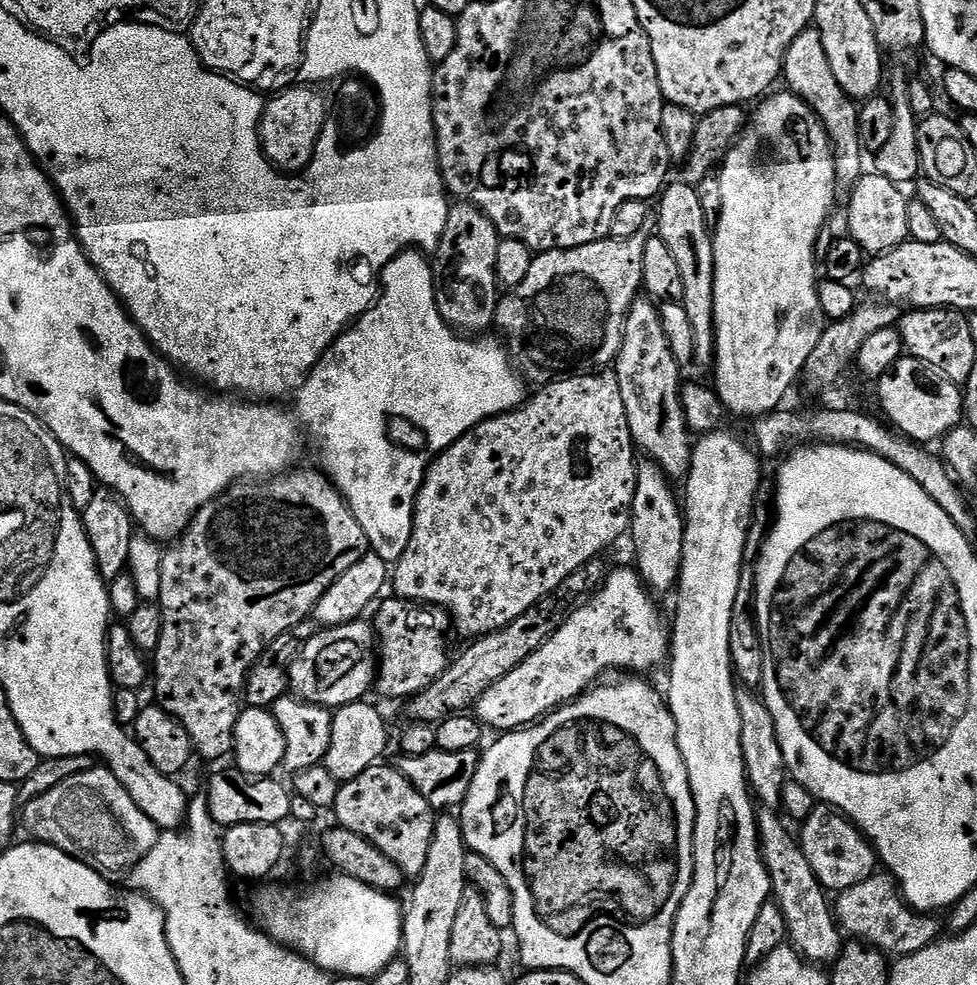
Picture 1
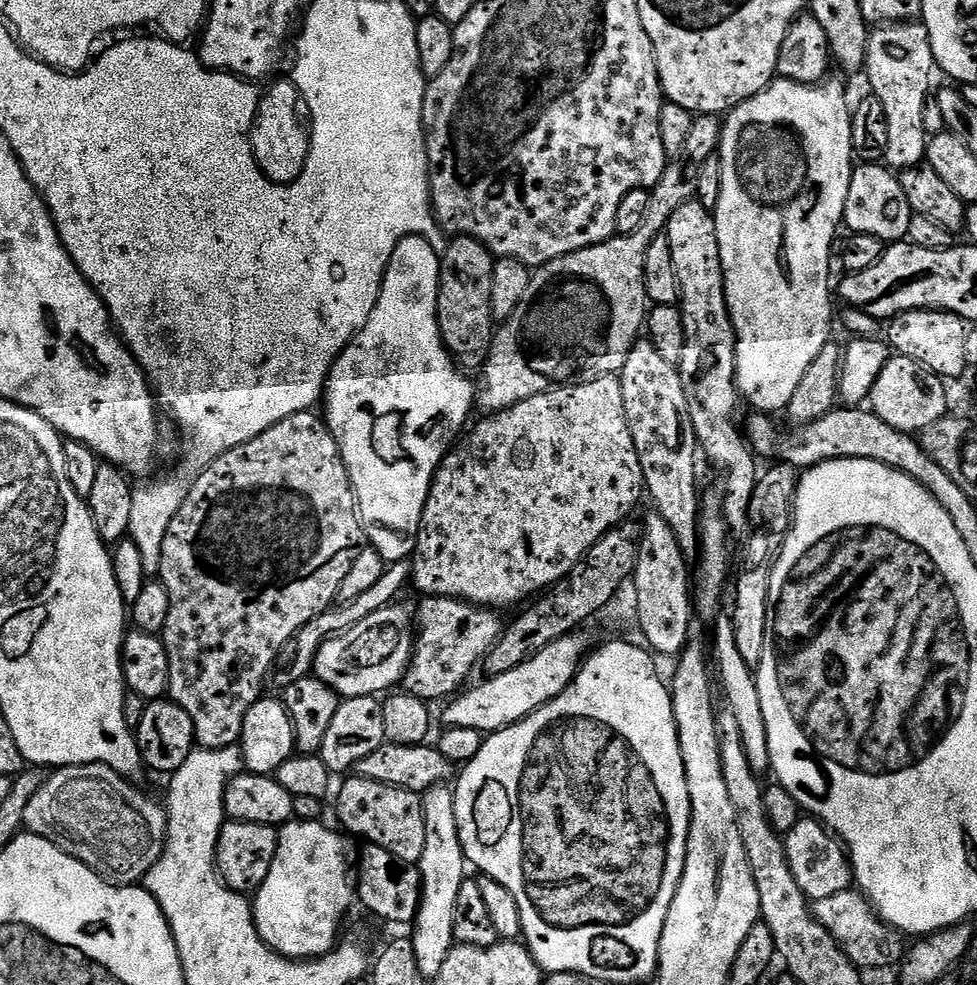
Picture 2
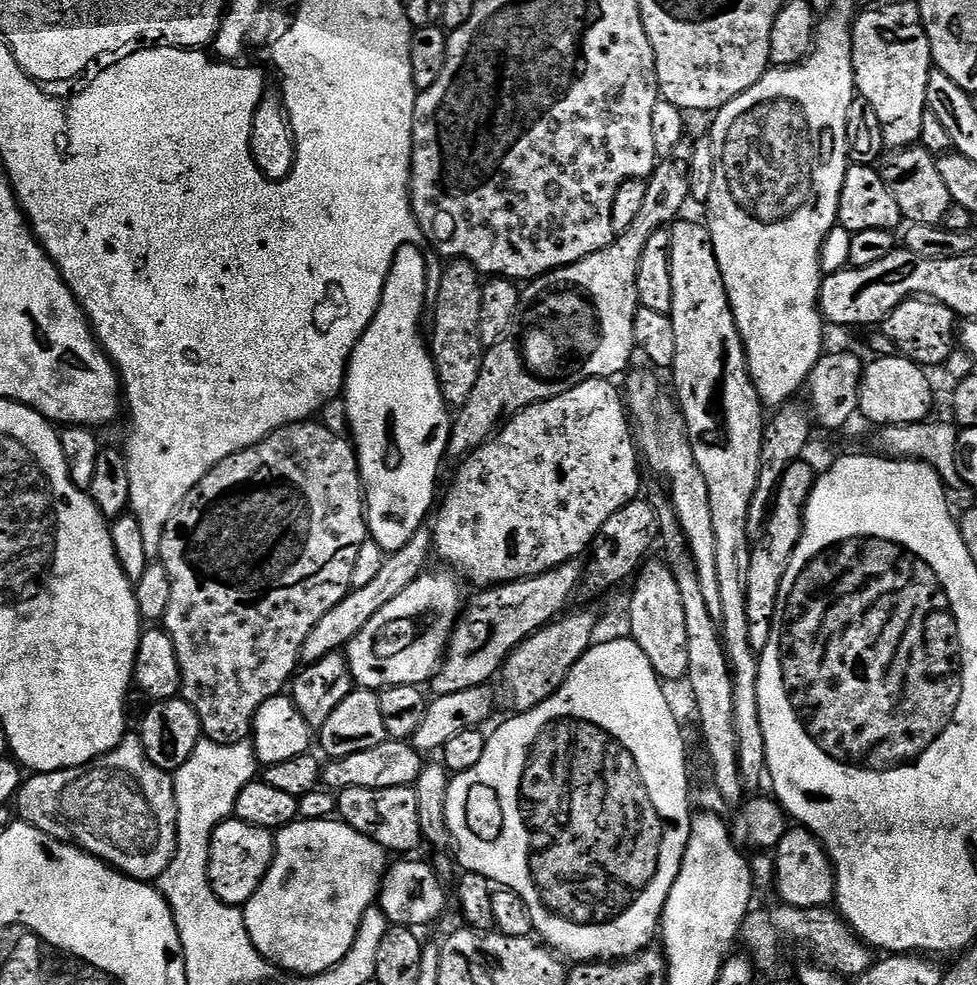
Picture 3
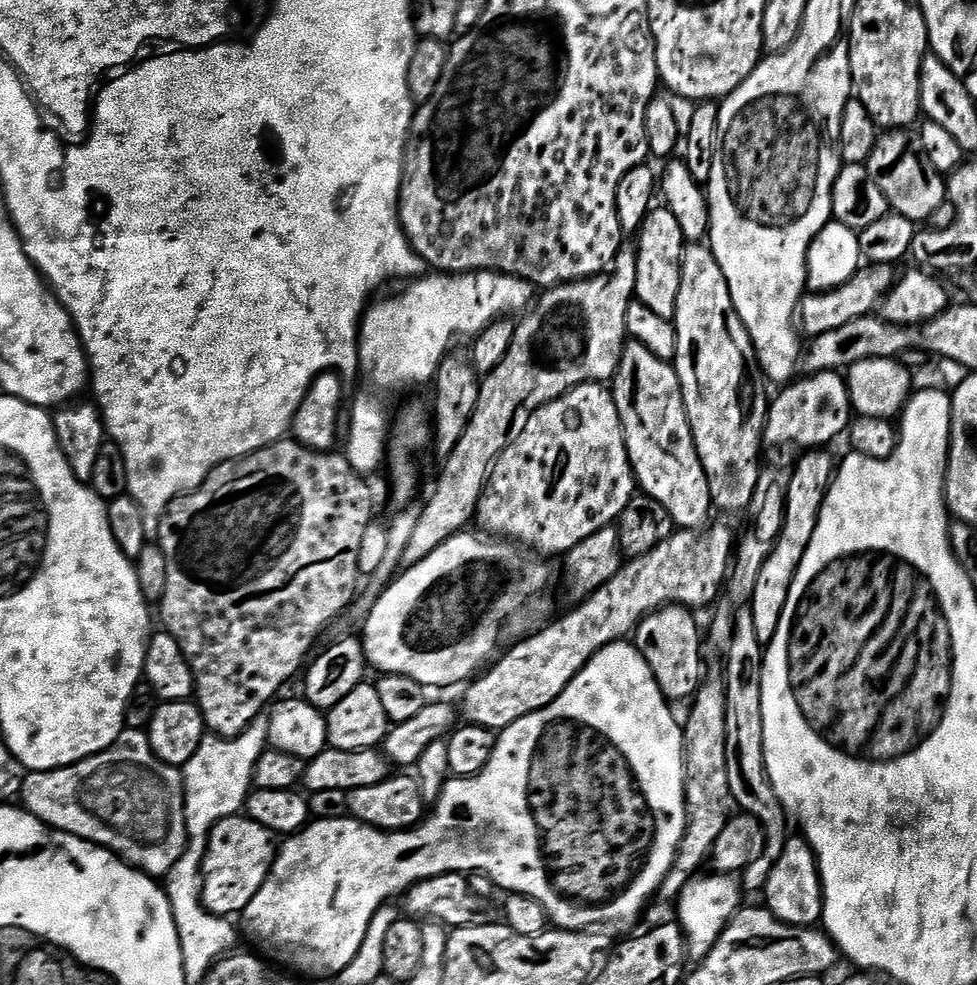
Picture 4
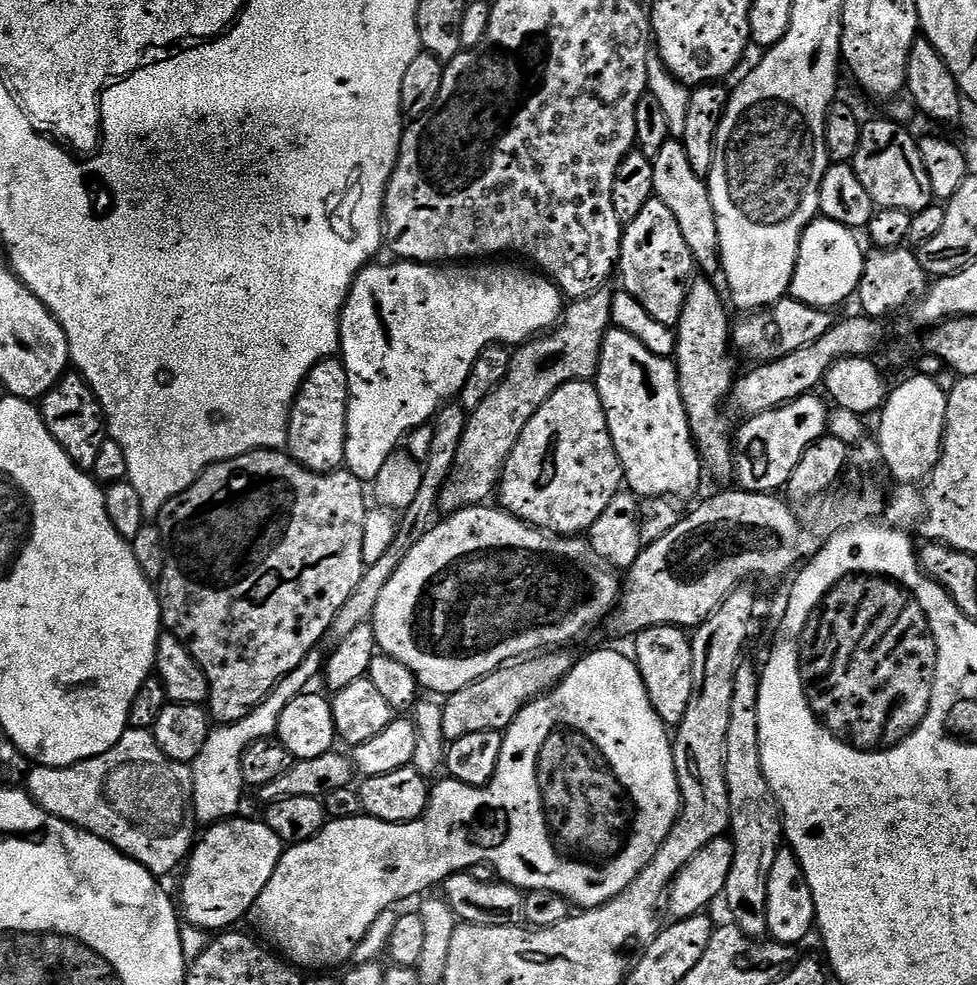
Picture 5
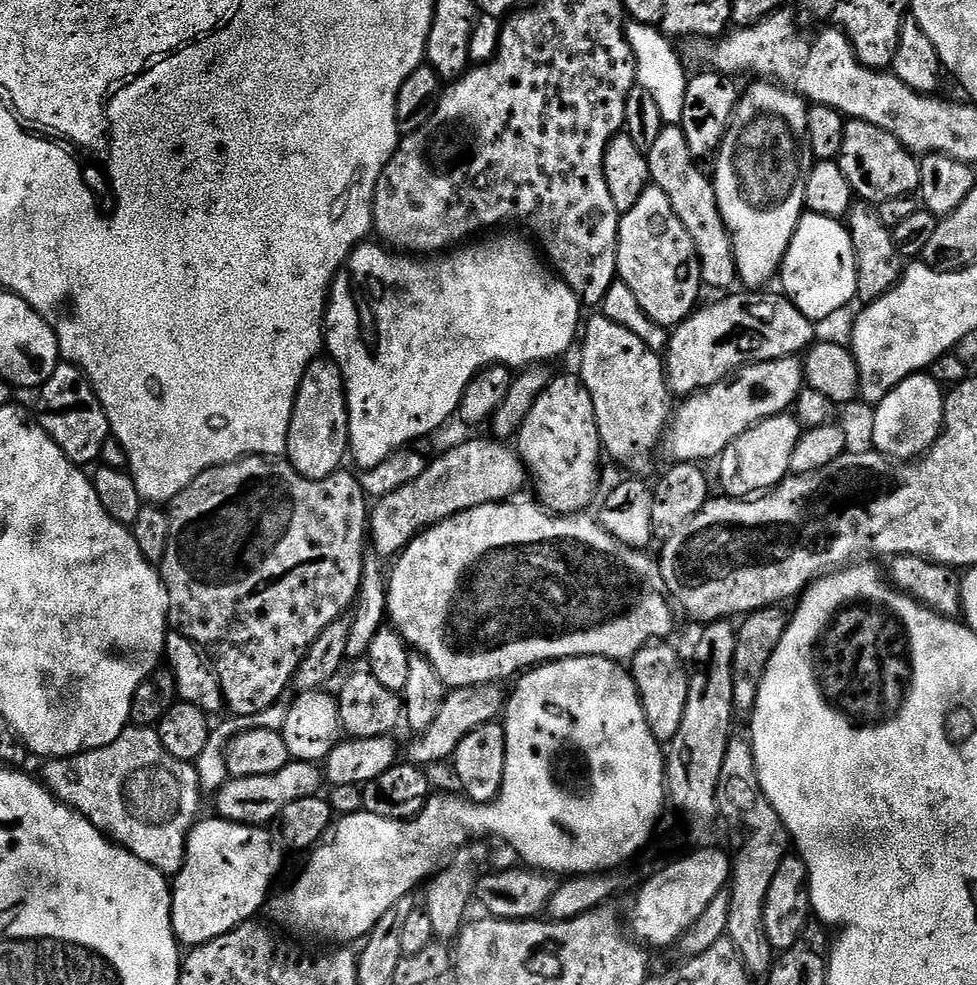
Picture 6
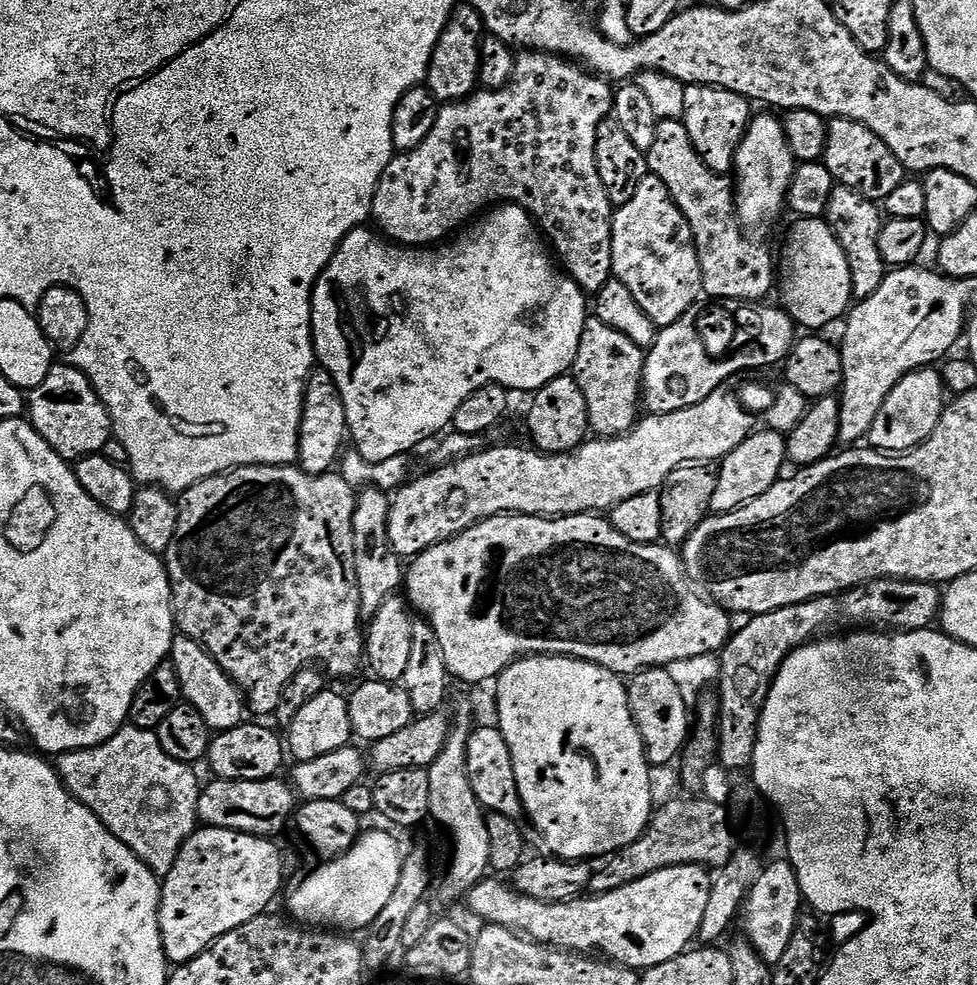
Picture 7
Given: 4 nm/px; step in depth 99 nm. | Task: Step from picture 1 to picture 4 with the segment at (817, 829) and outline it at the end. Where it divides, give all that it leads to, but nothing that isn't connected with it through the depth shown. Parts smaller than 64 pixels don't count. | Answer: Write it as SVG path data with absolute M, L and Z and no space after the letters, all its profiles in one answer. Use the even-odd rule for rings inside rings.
M789 835L778 862L774 862L774 870L770 870L770 878L766 878L762 899L774 918L793 924L795 928L810 928L821 923L824 888L820 885L820 867L816 865L815 852L803 835Z

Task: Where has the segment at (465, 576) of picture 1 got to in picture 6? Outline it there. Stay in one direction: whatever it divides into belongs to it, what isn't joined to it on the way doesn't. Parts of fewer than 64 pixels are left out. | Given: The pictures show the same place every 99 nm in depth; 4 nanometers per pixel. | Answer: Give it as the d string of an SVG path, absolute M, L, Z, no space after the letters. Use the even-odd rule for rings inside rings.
M557 375L542 390L542 394L532 404L530 414L522 422L518 433L518 455L524 462L530 484L536 487L535 499L547 511L553 514L580 514L584 508L596 496L596 487L600 484L600 435L598 434L598 422L594 418L594 402L590 398L590 390L581 382L579 375Z

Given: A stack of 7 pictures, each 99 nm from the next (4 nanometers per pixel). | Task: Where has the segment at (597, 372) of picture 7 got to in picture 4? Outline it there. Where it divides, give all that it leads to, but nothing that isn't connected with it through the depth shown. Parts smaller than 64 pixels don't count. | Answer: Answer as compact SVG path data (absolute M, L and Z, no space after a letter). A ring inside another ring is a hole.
M632 342L620 355L620 364L616 367L616 375L612 377L610 387L622 420L626 450L639 491L654 498L654 502L662 502L677 529L703 529L709 523L708 515L713 515L714 512L710 498L710 482L706 478L706 470L702 470L702 462L694 446L675 367L669 361L660 360L654 354L650 354L650 350L646 350L641 344Z

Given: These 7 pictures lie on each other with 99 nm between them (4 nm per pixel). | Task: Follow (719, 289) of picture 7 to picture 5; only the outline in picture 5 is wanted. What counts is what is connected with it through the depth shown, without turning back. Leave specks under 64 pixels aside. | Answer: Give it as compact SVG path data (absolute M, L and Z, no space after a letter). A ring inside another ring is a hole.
M669 138L665 142L662 150L658 150L658 154L652 159L652 165L655 199L666 202L668 209L674 213L678 227L682 229L682 238L686 238L686 246L690 246L693 265L699 271L701 268L705 277L715 277L715 272L717 275L721 271L718 222L705 177L694 174L694 166L690 166L690 158L686 158L684 145L676 138Z

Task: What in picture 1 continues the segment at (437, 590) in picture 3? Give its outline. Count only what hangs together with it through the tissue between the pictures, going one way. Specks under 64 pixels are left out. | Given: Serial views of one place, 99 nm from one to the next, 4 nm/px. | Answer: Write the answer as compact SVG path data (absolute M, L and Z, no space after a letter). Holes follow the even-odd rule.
M367 619L355 620L353 624L343 624L337 628L326 628L317 631L317 636L312 636L304 644L304 649L292 660L292 665L287 665L288 687L291 695L297 696L311 704L320 704L324 708L333 710L341 708L344 704L355 704L363 701L367 692L373 691L378 671L378 637L376 629Z

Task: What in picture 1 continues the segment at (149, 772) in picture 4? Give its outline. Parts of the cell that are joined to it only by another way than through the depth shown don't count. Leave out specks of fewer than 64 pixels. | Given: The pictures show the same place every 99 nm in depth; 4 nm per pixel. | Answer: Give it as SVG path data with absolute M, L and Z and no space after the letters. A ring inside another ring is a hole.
M94 766L82 774L74 774L74 778L66 778L66 782L58 782L54 790L46 790L38 798L34 798L22 808L22 828L29 832L33 841L49 844L62 850L70 858L90 866L99 876L105 878L127 877L150 850L154 850L154 842L158 835L156 824L130 798L130 794L118 782L118 778L107 766Z

